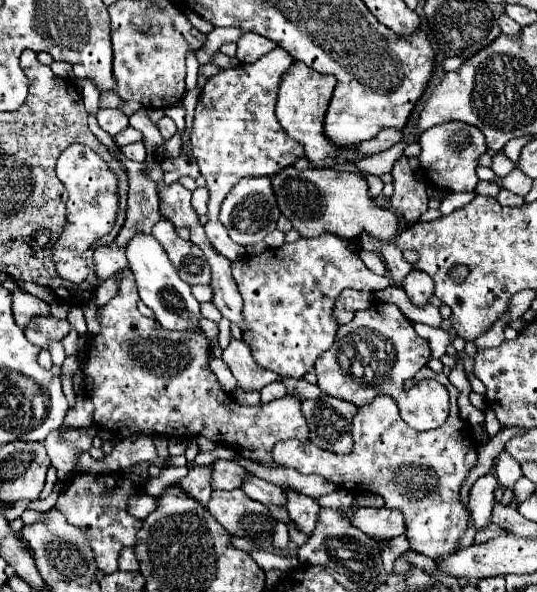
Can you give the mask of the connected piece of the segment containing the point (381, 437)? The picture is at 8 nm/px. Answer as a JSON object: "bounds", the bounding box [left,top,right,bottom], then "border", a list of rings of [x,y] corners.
{"bounds":[272,367,476,559],"border":[[[422,367],[418,375],[406,381],[404,389],[410,389],[416,381],[424,377],[434,377],[442,385],[448,387],[450,393],[450,417],[446,423],[432,431],[416,431],[408,427],[400,413],[398,405],[380,395],[372,403],[358,409],[358,415],[352,421],[354,435],[354,451],[348,455],[336,455],[330,451],[322,451],[314,443],[298,443],[296,439],[278,443],[272,451],[274,461],[284,467],[294,467],[296,471],[308,475],[316,473],[336,483],[340,489],[352,493],[376,493],[384,497],[386,507],[400,509],[406,519],[406,537],[410,541],[410,549],[422,553],[426,557],[438,559],[440,555],[458,547],[460,535],[466,531],[470,511],[462,507],[458,493],[468,475],[468,471],[476,463],[476,445],[470,439],[466,421],[460,419],[458,413],[458,389],[450,383],[444,373],[434,373],[428,367]]]}

